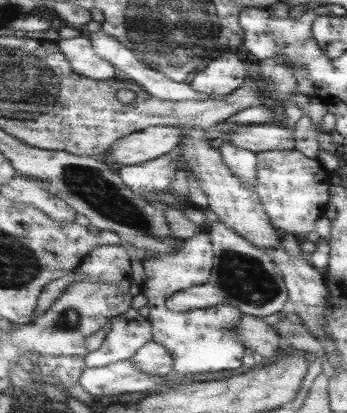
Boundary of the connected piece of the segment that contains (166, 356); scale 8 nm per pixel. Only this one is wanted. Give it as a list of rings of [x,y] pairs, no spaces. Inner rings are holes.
[[[147,342],[139,348],[131,359],[127,359],[133,366],[147,373],[147,376],[164,376],[171,372],[171,354],[155,342]]]

